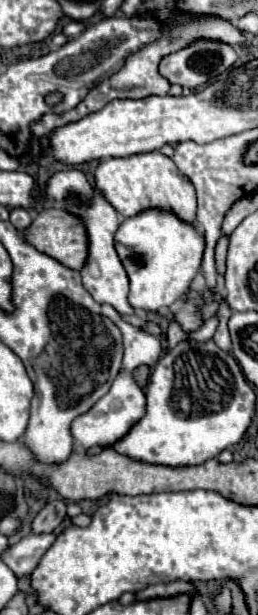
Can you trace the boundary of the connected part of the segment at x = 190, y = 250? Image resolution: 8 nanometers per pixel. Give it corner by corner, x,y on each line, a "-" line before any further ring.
150,208
132,218
126,218
118,226
114,242
130,278
130,304
134,308
152,312
164,306
172,306
174,300
188,290
202,264
206,246
204,234
196,224
182,222
172,210
158,208

